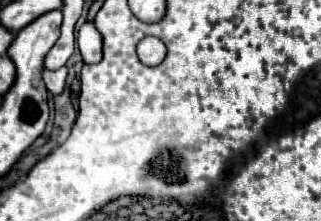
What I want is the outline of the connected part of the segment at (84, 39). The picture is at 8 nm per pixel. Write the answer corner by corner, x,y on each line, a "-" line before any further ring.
84,22
78,30
78,40
76,40
80,52
82,52
82,60
84,62
100,62
102,58
102,36
100,32
96,32
94,22

